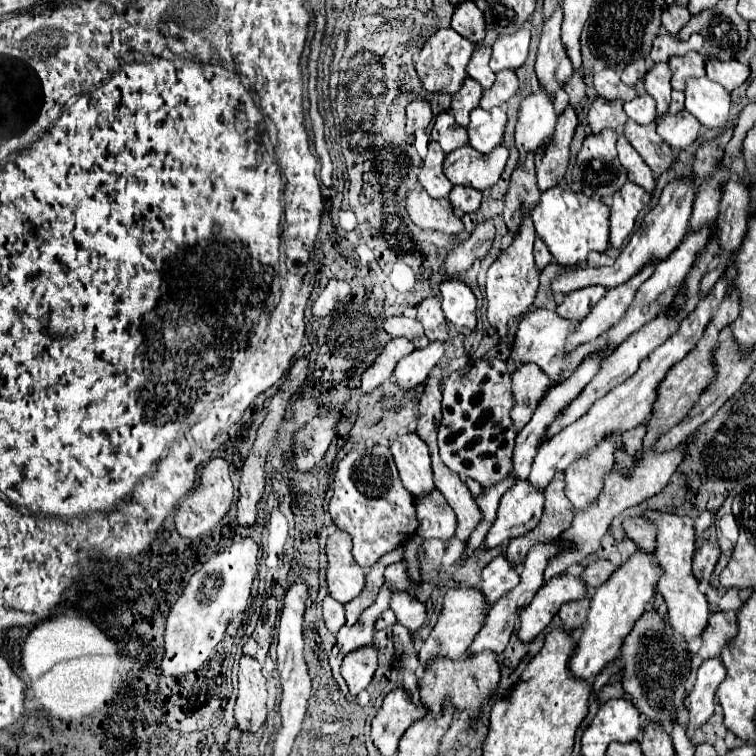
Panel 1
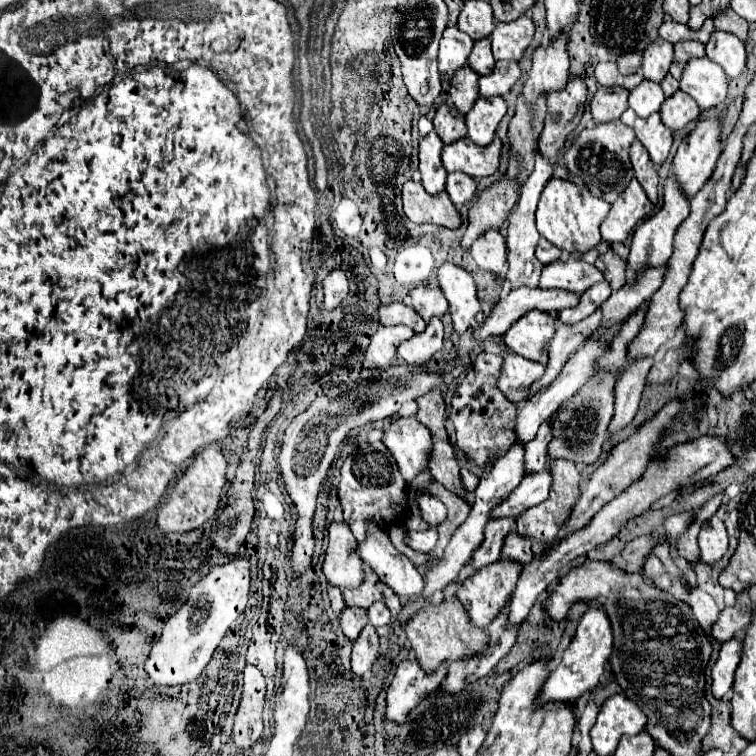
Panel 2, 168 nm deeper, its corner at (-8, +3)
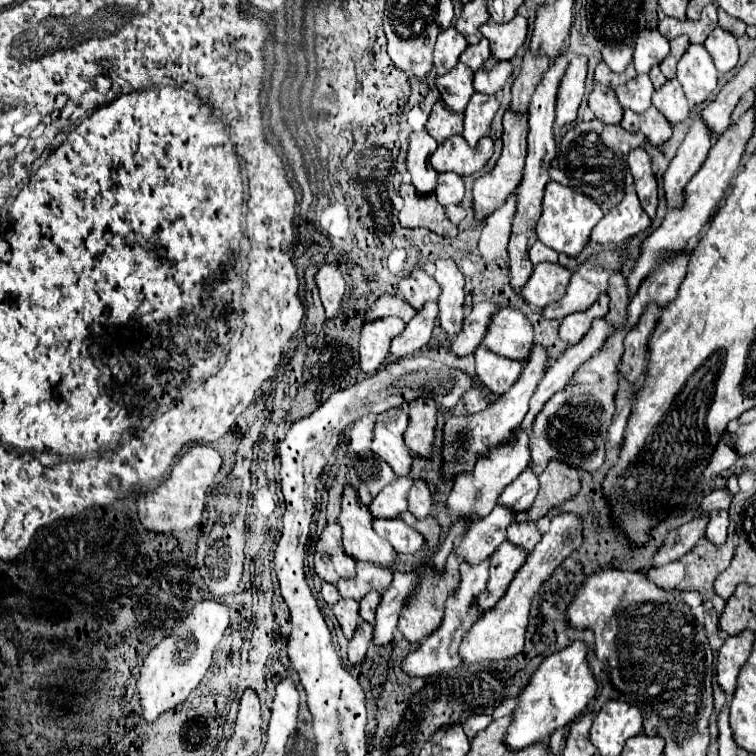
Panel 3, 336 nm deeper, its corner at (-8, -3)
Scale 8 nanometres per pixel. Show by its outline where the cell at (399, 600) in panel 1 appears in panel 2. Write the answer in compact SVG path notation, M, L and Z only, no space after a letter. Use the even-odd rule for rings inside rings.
M369 530L369 538L357 546L359 556L367 562L377 576L405 602L419 596L425 586L423 574L401 554L383 530Z

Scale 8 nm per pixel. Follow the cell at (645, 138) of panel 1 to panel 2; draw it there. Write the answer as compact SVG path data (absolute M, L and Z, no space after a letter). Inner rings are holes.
M627 108L621 114L621 122L635 130L637 140L647 148L655 166L659 166L667 160L669 148L671 148L671 142L673 142L673 132L661 122L659 114L653 114L653 116L643 120L631 108Z

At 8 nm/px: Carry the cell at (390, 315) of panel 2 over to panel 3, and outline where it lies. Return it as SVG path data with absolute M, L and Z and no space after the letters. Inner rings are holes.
M383 294L379 296L371 308L365 312L365 320L377 320L381 316L399 316L401 320L409 322L409 318L415 316L415 310L397 294Z

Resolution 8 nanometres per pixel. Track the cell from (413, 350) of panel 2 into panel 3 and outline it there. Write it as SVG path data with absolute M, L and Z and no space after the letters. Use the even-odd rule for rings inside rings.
M435 302L423 304L423 308L415 314L415 318L407 322L405 330L397 338L393 338L391 356L403 358L407 354L417 354L431 338L431 330L437 320L437 312L439 310Z

